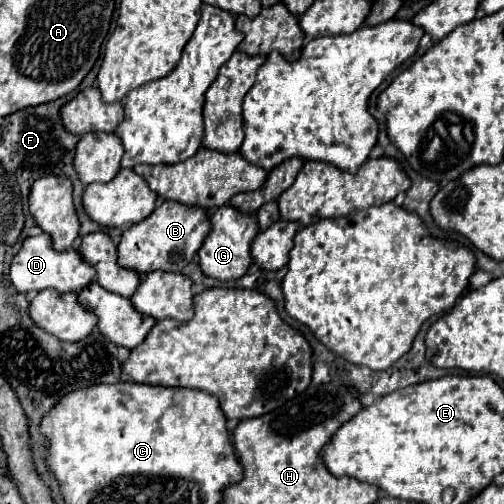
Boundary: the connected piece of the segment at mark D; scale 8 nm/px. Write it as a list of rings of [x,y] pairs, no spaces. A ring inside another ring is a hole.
[[[40,233],[36,237],[28,237],[20,251],[14,255],[10,265],[10,281],[16,287],[18,293],[28,291],[42,291],[42,289],[56,289],[60,293],[78,293],[86,285],[94,281],[92,265],[82,261],[82,257],[76,251],[54,251],[50,237],[46,233]]]

